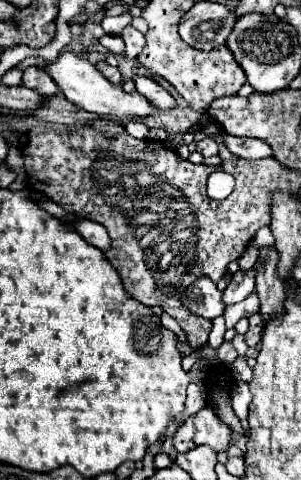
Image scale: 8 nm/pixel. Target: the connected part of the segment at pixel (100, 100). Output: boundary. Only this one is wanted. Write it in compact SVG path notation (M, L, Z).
M75 51L61 53L55 61L45 65L45 71L59 85L65 99L83 111L89 111L95 115L117 115L117 117L145 117L155 111L153 105L149 105L149 101L145 101L145 97L141 97L139 93L125 93L121 87L107 81L97 71L95 65L91 65L87 59L79 57Z

